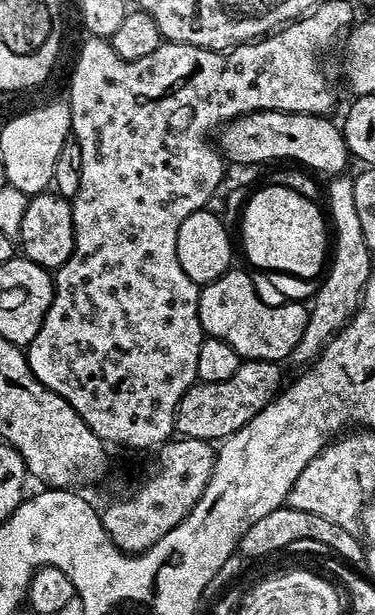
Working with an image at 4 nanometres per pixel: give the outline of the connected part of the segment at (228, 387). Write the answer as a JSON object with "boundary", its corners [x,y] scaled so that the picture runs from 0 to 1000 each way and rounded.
{"boundary":[[[664,584],[640,589],[632,607],[600,620],[520,621],[472,659],[467,701],[491,714],[608,714],[667,681],[685,678],[685,672],[696,672],[696,665],[707,665],[707,659],[717,659],[744,641],[757,621],[755,603],[744,597],[752,595],[720,584]]]}

